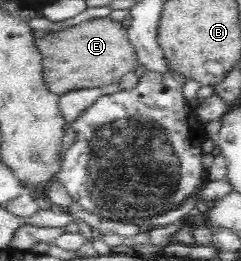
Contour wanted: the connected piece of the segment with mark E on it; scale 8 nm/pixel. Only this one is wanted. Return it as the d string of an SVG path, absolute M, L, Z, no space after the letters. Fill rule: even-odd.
M110 16L83 21L70 29L50 33L43 38L34 38L33 45L42 56L42 77L46 88L59 96L77 89L118 84L121 77L134 72L138 64L126 27L113 21Z

